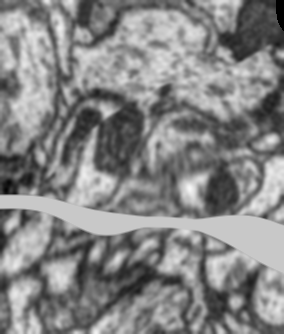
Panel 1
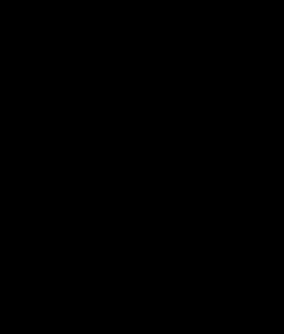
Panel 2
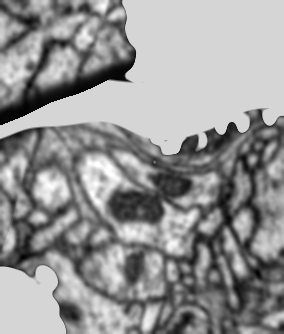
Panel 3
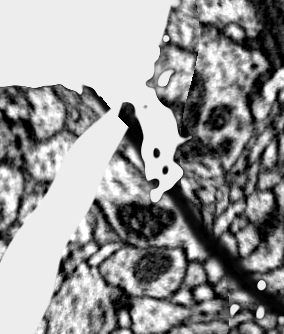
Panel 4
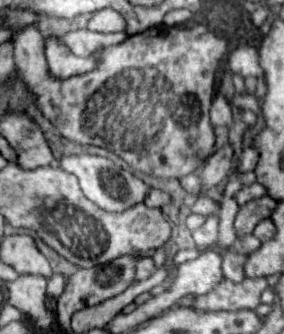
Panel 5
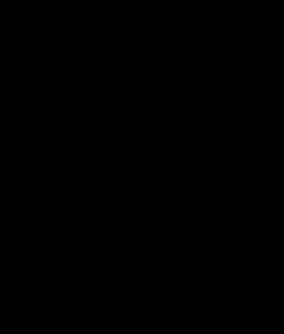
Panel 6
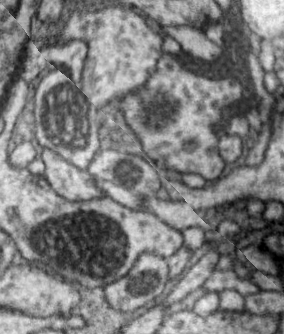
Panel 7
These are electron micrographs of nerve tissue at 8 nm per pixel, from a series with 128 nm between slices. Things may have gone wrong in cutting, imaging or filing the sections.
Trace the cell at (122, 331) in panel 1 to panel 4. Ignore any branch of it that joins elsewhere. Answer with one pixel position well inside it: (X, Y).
(148, 272)

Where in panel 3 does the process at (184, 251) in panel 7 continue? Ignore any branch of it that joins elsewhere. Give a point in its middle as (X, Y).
(172, 274)

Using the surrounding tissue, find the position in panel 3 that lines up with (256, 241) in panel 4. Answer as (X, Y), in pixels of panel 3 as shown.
(262, 209)

